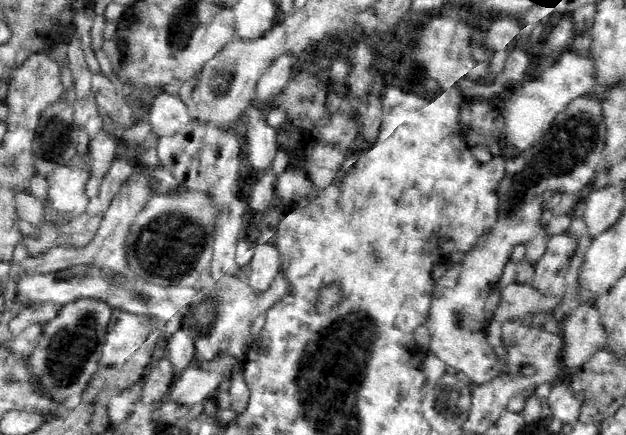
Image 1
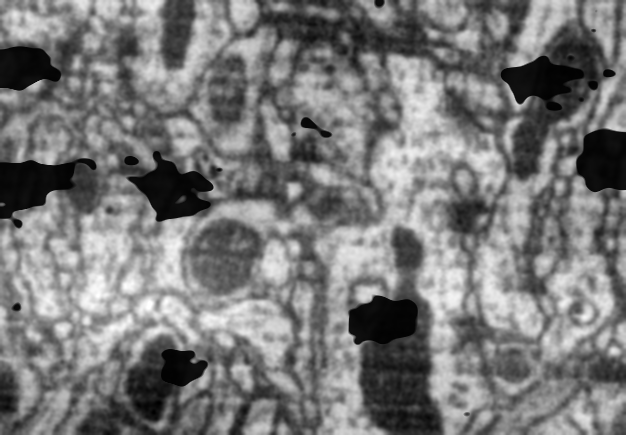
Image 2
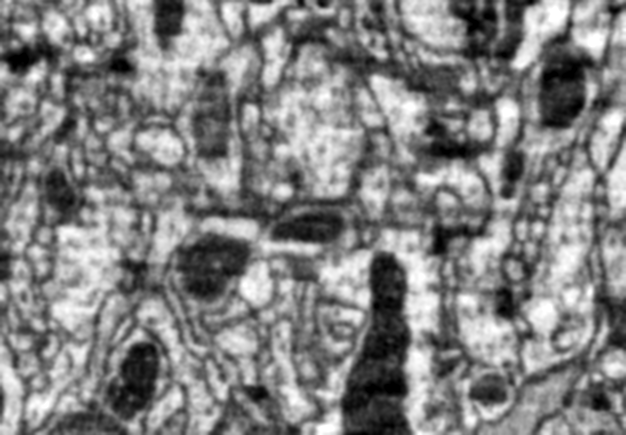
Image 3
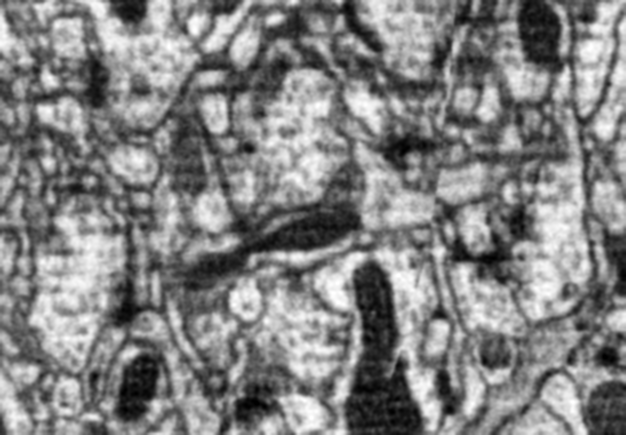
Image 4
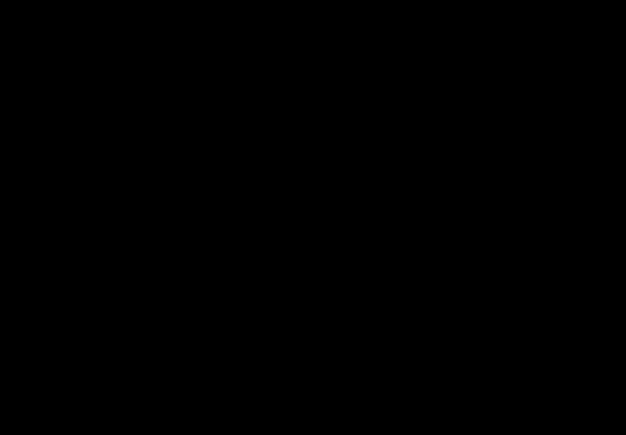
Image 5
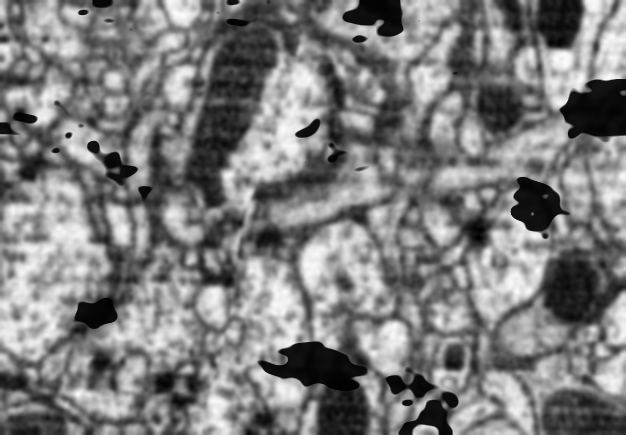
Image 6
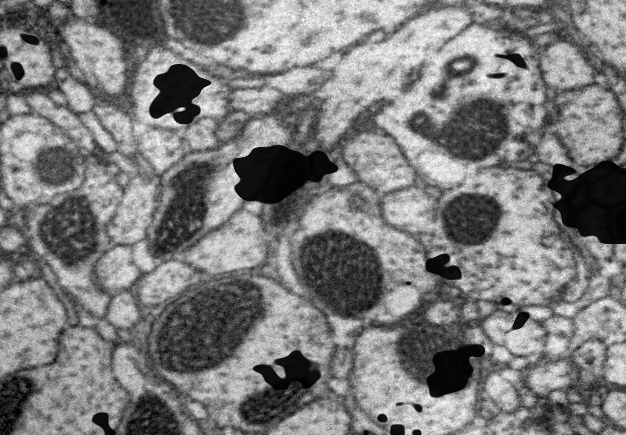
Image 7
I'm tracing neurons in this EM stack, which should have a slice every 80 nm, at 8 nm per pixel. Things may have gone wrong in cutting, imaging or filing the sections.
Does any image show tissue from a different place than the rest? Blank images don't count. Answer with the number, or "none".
7

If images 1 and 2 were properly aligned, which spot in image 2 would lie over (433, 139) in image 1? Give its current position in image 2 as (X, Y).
(432, 112)

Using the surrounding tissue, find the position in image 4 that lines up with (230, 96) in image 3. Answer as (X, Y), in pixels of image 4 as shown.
(202, 110)

